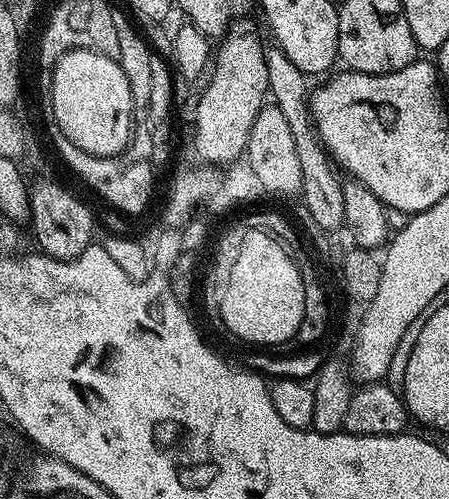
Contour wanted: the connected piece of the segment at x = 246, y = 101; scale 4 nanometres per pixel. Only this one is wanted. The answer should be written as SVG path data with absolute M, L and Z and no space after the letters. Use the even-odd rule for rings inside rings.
M236 18L232 22L226 35L222 36L220 45L213 55L213 66L210 68L211 80L207 88L200 90L199 104L193 122L195 128L195 155L207 165L231 165L244 158L247 142L249 141L249 129L253 129L253 121L259 110L264 107L269 99L269 69L266 65L267 52L265 42L255 32L255 27L247 19Z

